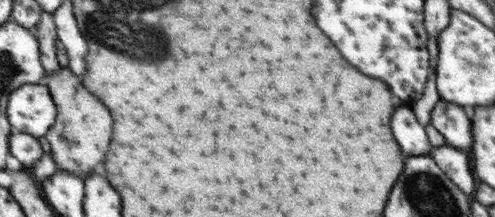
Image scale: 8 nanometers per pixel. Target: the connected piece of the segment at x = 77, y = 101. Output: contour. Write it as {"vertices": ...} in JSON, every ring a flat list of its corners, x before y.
{"vertices":[[62,68,59,73,50,75,46,82,50,86,55,101,58,102,59,110,59,125,55,125,55,129,51,129,46,137,51,143,52,154,60,169,79,173,80,176,97,171,101,163,105,163,113,141,115,119,111,109,99,97,95,97,87,89,83,78,70,68]]}

